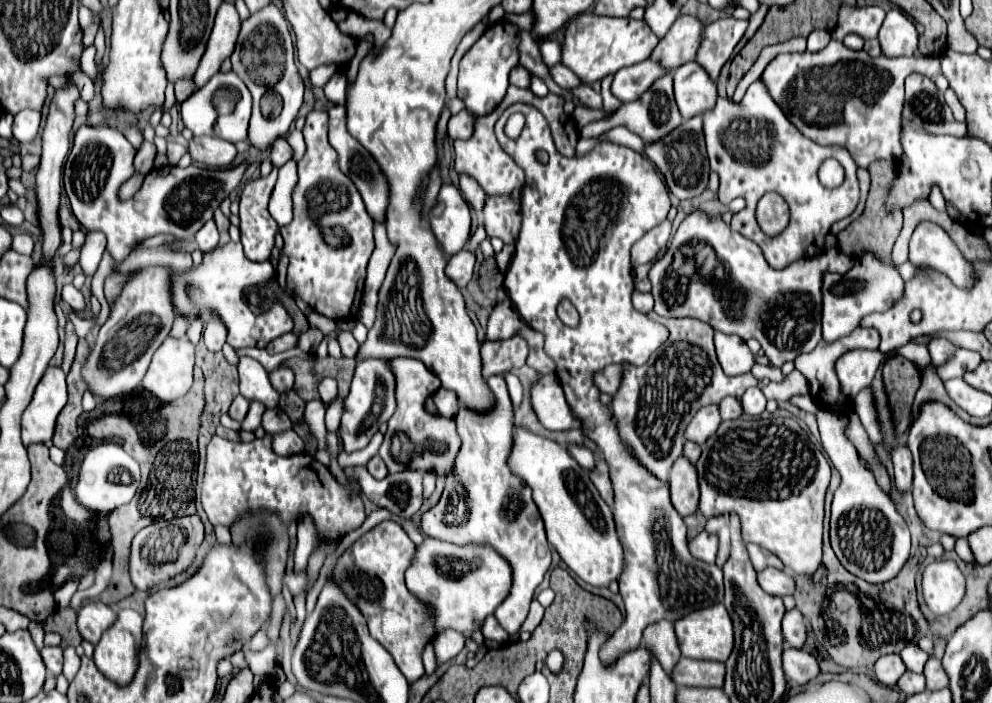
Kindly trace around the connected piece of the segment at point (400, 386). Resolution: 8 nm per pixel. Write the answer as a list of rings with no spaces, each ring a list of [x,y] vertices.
[[[392,358],[388,360],[388,366],[392,366],[392,374],[396,374],[396,412],[394,416],[388,420],[388,430],[384,434],[384,442],[378,450],[378,456],[384,460],[388,472],[400,472],[400,470],[432,470],[436,468],[438,474],[448,474],[448,470],[452,470],[452,462],[456,458],[456,450],[460,448],[460,438],[456,434],[456,424],[452,418],[444,418],[444,416],[432,416],[424,410],[424,402],[426,398],[436,392],[440,388],[440,380],[436,378],[436,374],[432,374],[424,362],[416,360],[416,358]]]

